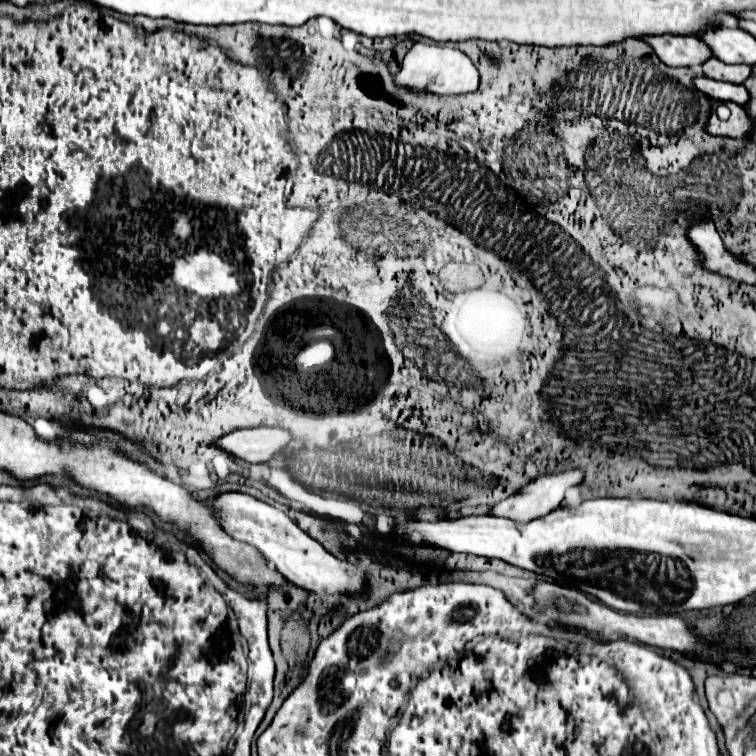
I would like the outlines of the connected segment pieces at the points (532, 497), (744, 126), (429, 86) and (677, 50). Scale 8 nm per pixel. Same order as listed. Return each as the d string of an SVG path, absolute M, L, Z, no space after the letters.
M568 468L560 472L546 472L530 480L516 494L498 502L492 510L496 516L504 516L516 522L528 522L532 518L544 516L562 504L568 488L584 482L582 468Z
M712 102L712 112L708 116L706 122L706 132L714 134L714 136L728 136L728 138L748 138L754 130L752 120L748 120L748 114L744 112L742 106L734 102L724 102L725 106L730 109L730 118L728 120L720 120L714 112L714 102Z
M414 42L410 52L406 54L400 72L396 74L396 84L416 88L416 90L428 90L432 94L464 94L474 92L478 88L480 74L474 62L460 50L440 46L440 44L424 44Z
M644 36L644 42L648 42L656 56L668 66L702 66L704 60L712 56L706 44L696 36Z

